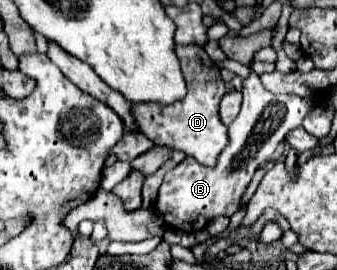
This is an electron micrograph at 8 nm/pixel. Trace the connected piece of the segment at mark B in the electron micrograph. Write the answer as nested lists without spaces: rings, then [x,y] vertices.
[[[251,73],[243,81],[243,105],[241,105],[237,119],[229,125],[229,145],[217,157],[217,165],[207,167],[207,165],[197,163],[193,157],[185,157],[175,169],[165,173],[165,179],[159,187],[159,195],[155,201],[155,211],[161,213],[165,225],[175,229],[175,231],[193,233],[193,231],[201,231],[211,219],[215,219],[219,215],[231,217],[241,207],[241,197],[243,197],[253,173],[257,171],[257,167],[271,159],[275,147],[287,137],[289,131],[301,127],[303,119],[311,113],[313,107],[315,107],[313,99],[303,99],[303,97],[299,99],[299,95],[273,95],[273,93],[269,93],[267,89],[261,87],[259,75]]]

